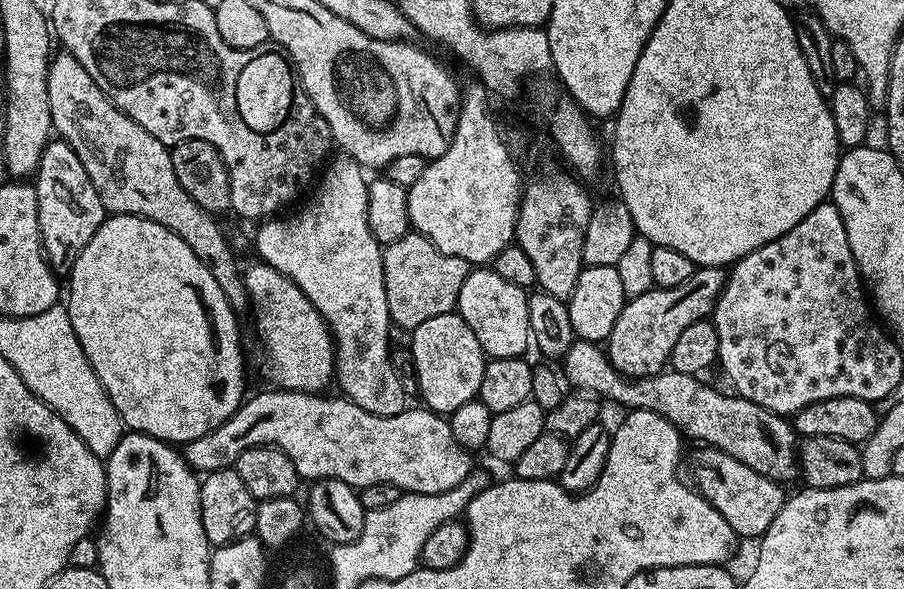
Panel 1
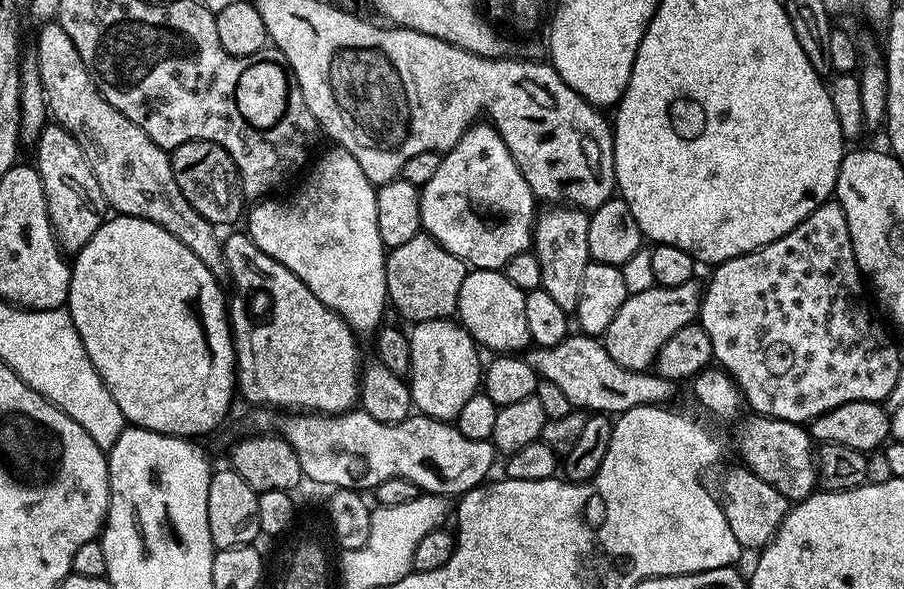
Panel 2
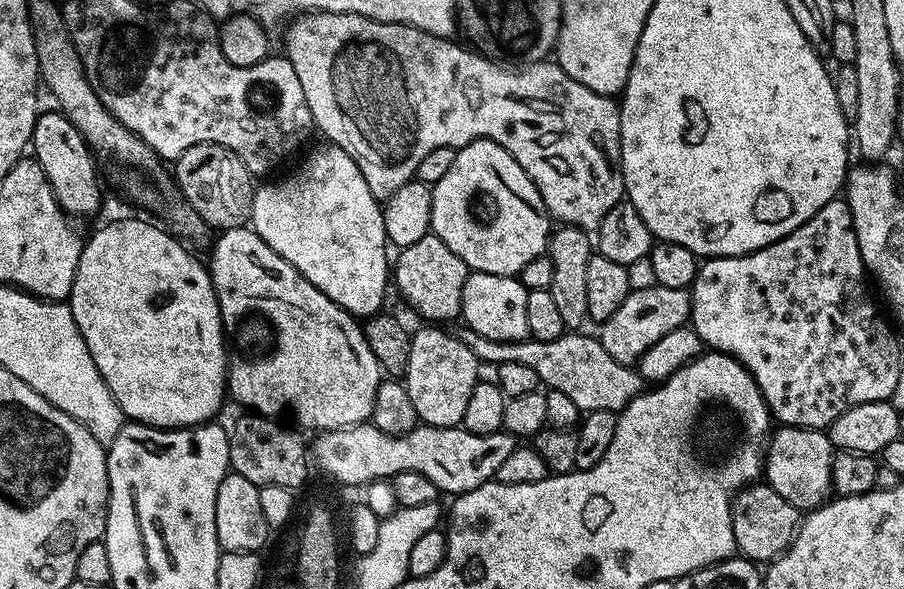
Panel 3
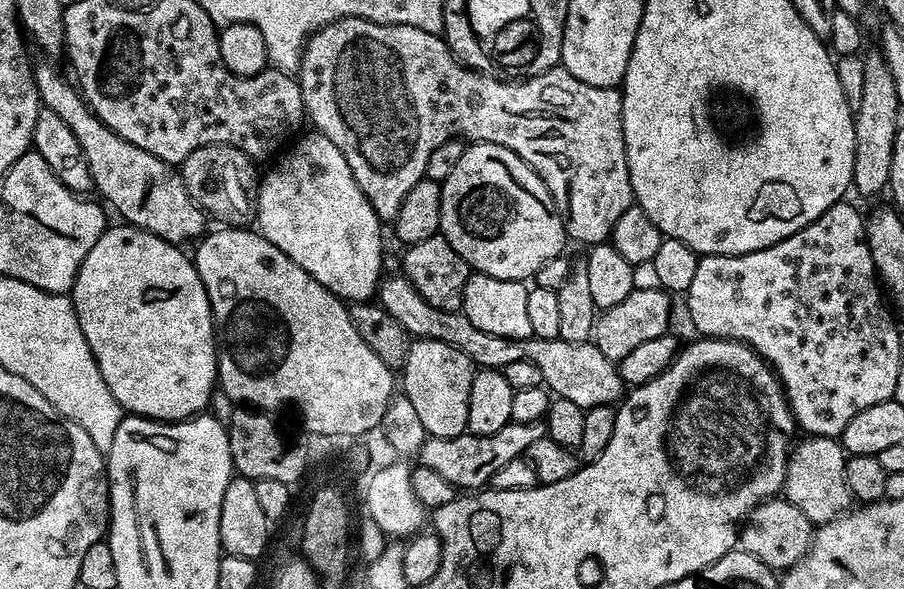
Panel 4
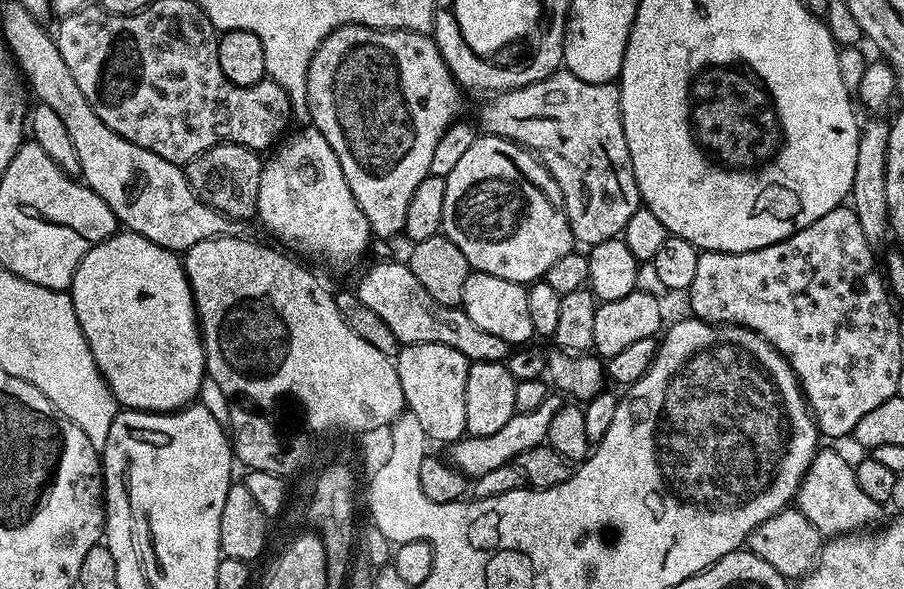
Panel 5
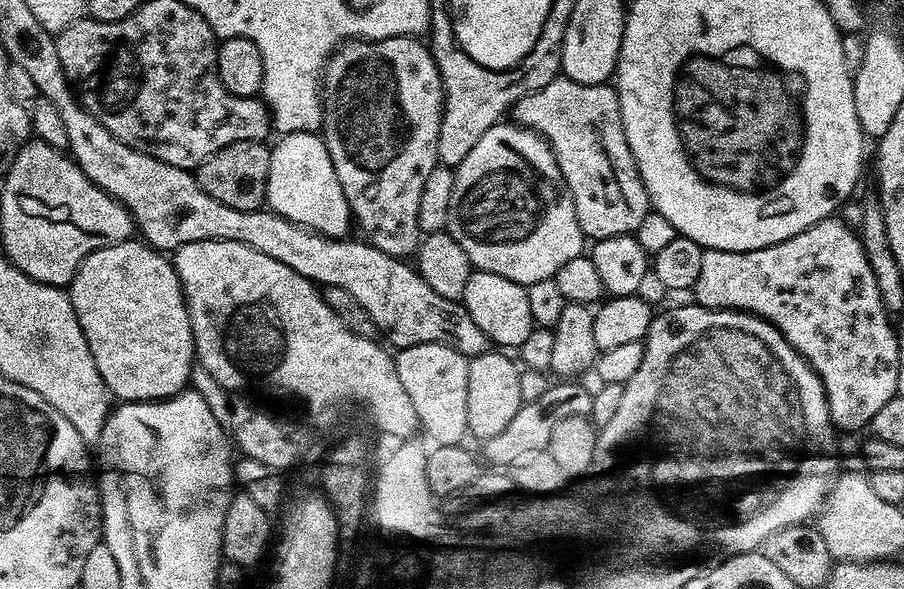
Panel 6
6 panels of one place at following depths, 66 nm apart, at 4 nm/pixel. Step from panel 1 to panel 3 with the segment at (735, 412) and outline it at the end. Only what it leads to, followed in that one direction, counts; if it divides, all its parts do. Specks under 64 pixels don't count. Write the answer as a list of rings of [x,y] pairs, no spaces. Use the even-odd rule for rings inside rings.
[[[465,327],[463,331],[462,339],[465,346],[473,352],[481,365],[495,366],[506,362],[518,362],[521,366],[530,366],[530,370],[538,374],[545,389],[567,394],[574,401],[574,406],[580,408],[581,413],[606,410],[619,414],[642,391],[639,371],[627,364],[614,362],[595,335],[583,336],[583,331],[568,330],[563,336],[550,342],[542,342],[531,338],[491,340],[475,332],[473,328]],[[777,427],[771,433],[766,449],[766,484],[799,510],[819,508],[834,492],[833,455],[834,449],[827,431],[819,428]]]

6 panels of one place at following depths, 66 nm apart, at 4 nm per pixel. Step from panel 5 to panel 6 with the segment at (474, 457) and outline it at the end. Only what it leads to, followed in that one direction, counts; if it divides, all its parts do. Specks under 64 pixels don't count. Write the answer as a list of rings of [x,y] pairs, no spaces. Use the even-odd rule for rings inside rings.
[[[562,380],[549,385],[546,393],[535,402],[523,403],[513,421],[507,424],[506,430],[494,434],[494,438],[483,441],[482,456],[485,461],[489,460],[491,467],[496,470],[507,470],[519,455],[527,451],[537,451],[547,448],[551,431],[558,422],[568,416],[588,416],[593,406],[593,393],[580,382],[574,380]]]

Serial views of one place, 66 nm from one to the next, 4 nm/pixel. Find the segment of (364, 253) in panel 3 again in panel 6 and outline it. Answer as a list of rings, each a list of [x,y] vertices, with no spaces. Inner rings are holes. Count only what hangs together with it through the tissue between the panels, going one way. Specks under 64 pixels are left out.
[[[285,132],[279,139],[277,144],[271,145],[270,174],[266,178],[264,195],[267,207],[290,222],[309,228],[311,232],[321,232],[333,238],[347,237],[351,233],[348,231],[354,228],[352,211],[346,202],[346,194],[342,194],[342,182],[338,182],[338,174],[334,170],[334,162],[324,144],[323,135],[314,132]]]

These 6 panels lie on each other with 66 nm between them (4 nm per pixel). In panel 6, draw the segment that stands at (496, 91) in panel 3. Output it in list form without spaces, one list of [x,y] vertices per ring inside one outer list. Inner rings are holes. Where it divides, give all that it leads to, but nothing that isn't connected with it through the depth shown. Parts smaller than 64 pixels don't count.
[[[399,36],[385,40],[349,40],[340,45],[324,66],[322,77],[322,99],[324,102],[324,127],[322,135],[328,148],[330,158],[334,162],[334,170],[338,174],[338,182],[342,182],[342,194],[346,194],[346,202],[352,211],[353,221],[365,232],[367,243],[373,244],[391,256],[408,258],[420,247],[422,233],[418,226],[418,198],[422,198],[422,185],[430,170],[438,167],[436,147],[438,146],[438,130],[444,113],[444,83],[432,56],[432,49],[423,39],[415,36]],[[560,74],[546,86],[513,104],[510,116],[519,127],[529,128],[531,132],[543,136],[544,141],[552,147],[554,158],[562,170],[562,178],[574,198],[578,226],[589,241],[634,234],[638,226],[642,226],[642,218],[646,218],[650,210],[648,191],[634,162],[634,154],[626,142],[620,113],[620,94],[611,83],[579,84]]]

